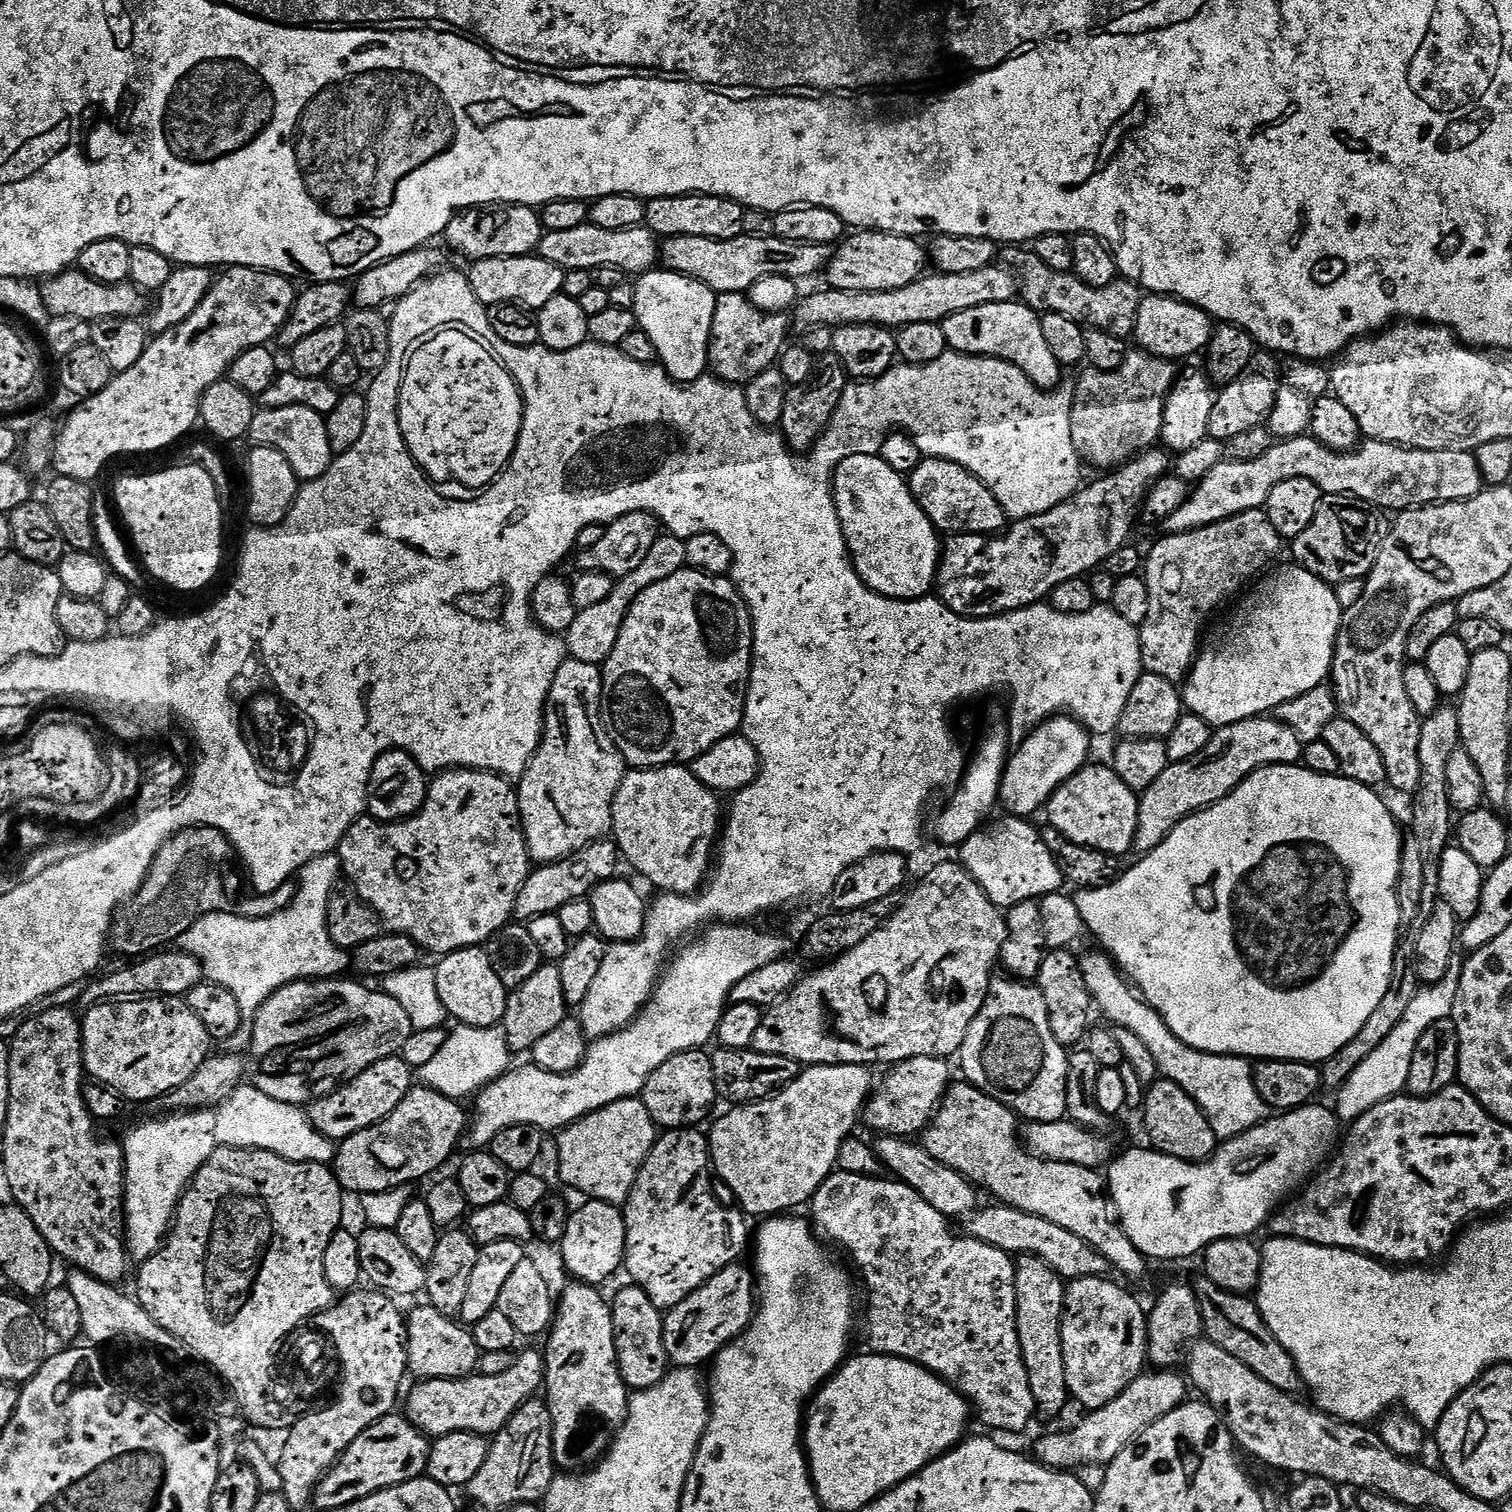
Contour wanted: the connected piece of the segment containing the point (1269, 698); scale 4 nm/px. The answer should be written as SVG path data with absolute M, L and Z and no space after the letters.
M1311 567L1279 568L1265 575L1239 601L1240 609L1233 614L1228 629L1209 648L1207 645L1203 649L1193 665L1187 681L1188 692L1186 688L1183 693L1184 706L1191 715L1202 717L1208 724L1223 726L1250 720L1253 716L1264 716L1278 706L1321 687L1332 672L1336 639L1340 636L1340 600L1332 589L1335 587Z

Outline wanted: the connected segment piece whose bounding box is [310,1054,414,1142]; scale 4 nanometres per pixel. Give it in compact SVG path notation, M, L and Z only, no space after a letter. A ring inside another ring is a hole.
M397 1054L374 1062L374 1066L370 1066L343 1086L329 1091L327 1096L311 1105L313 1126L324 1136L337 1142L344 1141L347 1136L358 1134L358 1130L374 1126L379 1120L388 1117L407 1098L414 1087L412 1075L414 1069L404 1061L403 1055Z

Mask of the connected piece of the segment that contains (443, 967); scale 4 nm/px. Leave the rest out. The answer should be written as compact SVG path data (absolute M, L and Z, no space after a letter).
M483 947L460 948L443 957L441 964L435 965L438 992L446 1006L449 1017L465 1028L494 1028L503 1021L510 995L499 967Z

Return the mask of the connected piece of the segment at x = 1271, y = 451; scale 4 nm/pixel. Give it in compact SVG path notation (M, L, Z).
M1311 434L1284 438L1276 442L1273 448L1266 448L1255 458L1232 458L1229 464L1214 465L1205 474L1200 486L1193 489L1187 502L1163 521L1163 531L1168 534L1189 532L1195 528L1210 526L1214 522L1222 522L1226 518L1234 518L1255 508L1263 509L1276 488L1284 482L1290 482L1290 478L1310 478L1315 484L1320 485L1321 493L1328 495L1329 492L1329 497L1351 496L1353 500L1365 500L1385 510L1411 510L1430 504L1469 500L1486 488L1486 475L1477 460L1476 452L1406 448L1402 444L1388 444L1385 440L1371 438L1365 439L1355 450L1338 452Z

